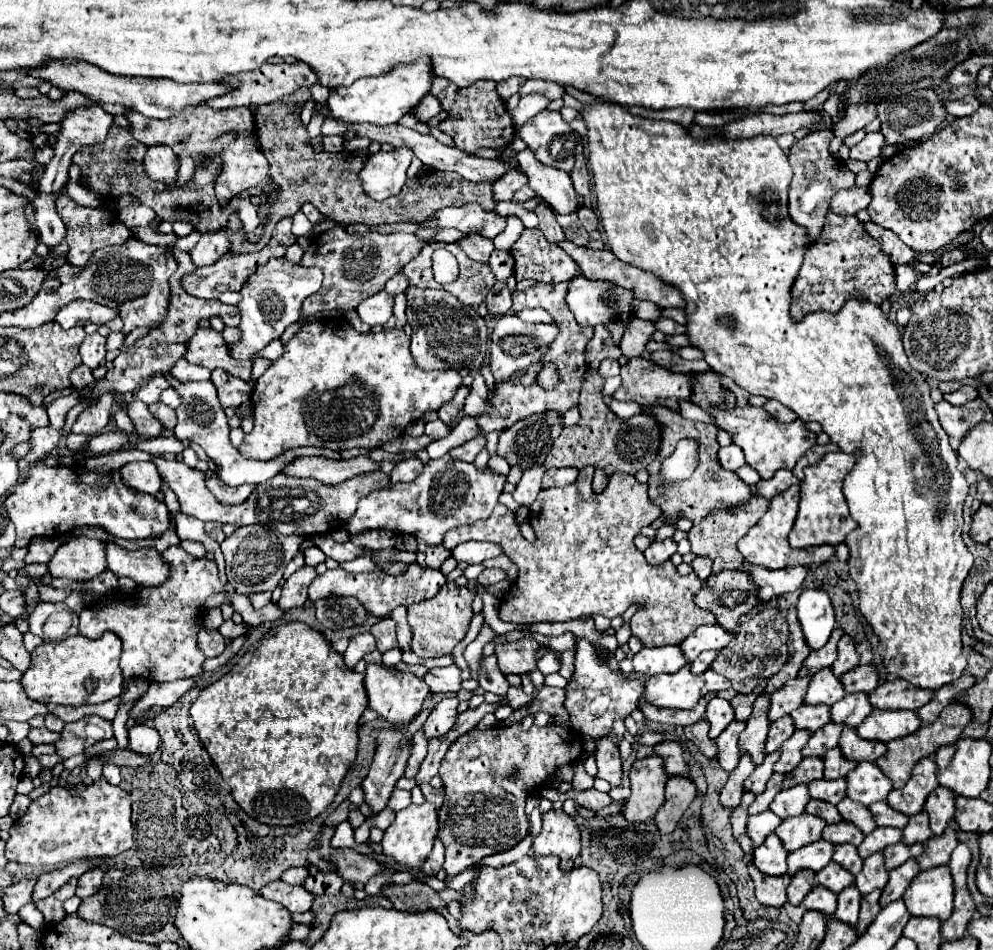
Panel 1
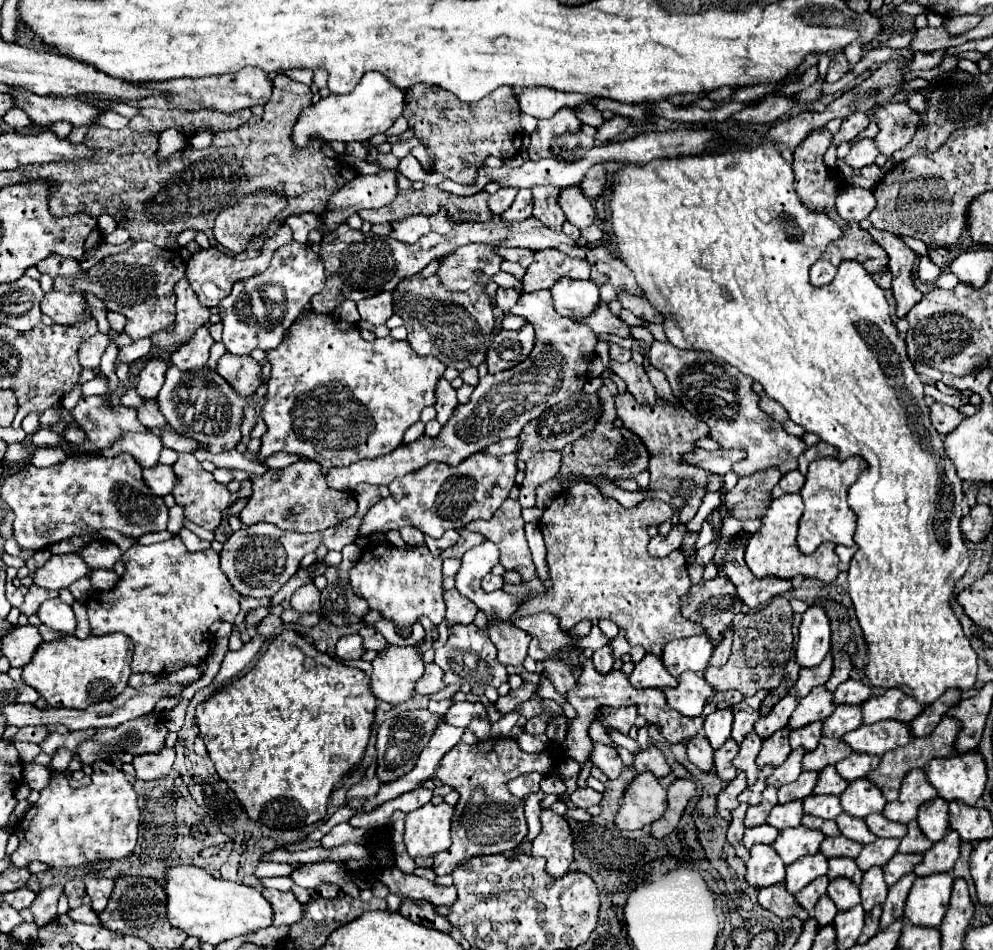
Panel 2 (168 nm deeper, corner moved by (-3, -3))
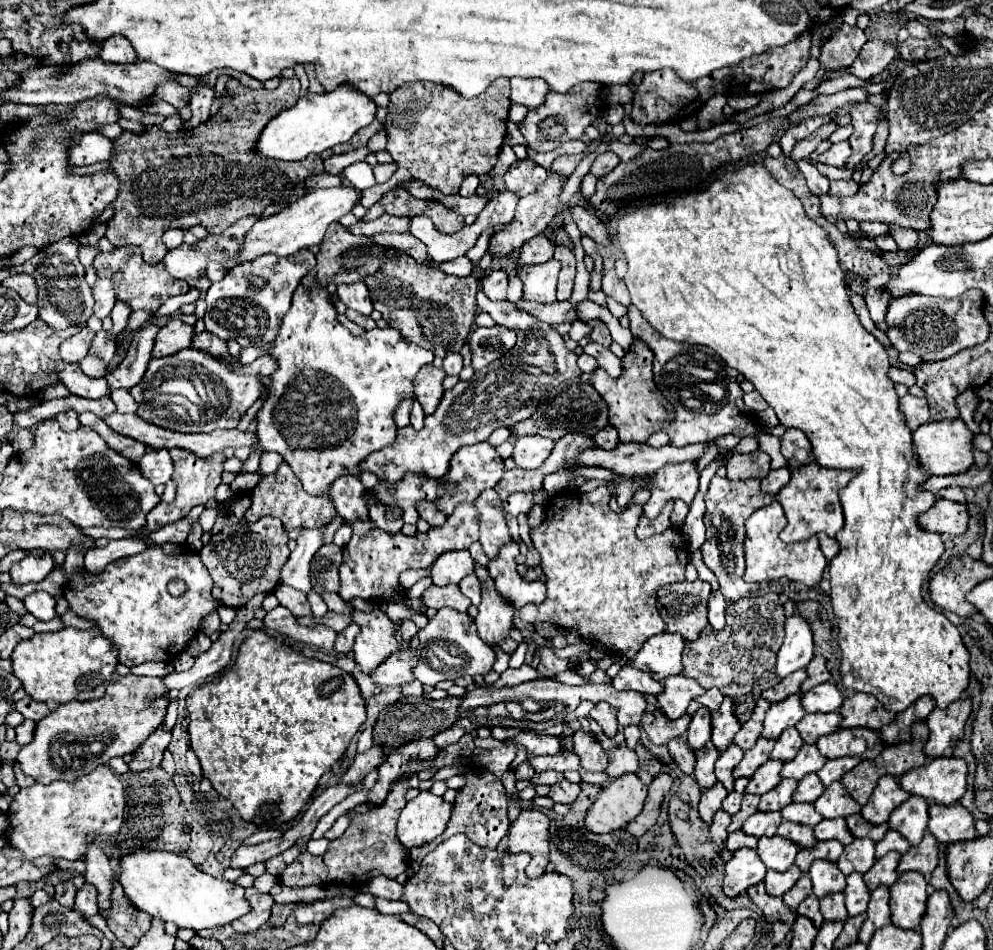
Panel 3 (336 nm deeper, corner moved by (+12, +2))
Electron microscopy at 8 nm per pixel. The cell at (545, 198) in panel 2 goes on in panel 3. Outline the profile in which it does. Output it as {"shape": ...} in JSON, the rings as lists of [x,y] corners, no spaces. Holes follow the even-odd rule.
{"shape":[[[518,159],[504,175],[504,183],[508,191],[516,191],[522,197],[536,191],[536,187],[546,177],[548,177],[548,171],[538,163],[534,163],[532,159]]]}

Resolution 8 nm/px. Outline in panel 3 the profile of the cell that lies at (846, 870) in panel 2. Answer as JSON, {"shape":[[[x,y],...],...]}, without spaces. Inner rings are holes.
{"shape":[[[824,861],[812,863],[810,879],[814,885],[814,895],[818,899],[822,899],[824,895],[832,895],[832,893],[842,891],[844,881],[846,881],[842,871],[836,867],[836,863],[824,863]]]}

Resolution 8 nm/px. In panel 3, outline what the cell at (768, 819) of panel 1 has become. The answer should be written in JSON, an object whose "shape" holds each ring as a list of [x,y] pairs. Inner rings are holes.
{"shape":[[[734,831],[734,833],[730,833],[728,835],[728,841],[726,841],[726,849],[728,851],[738,851],[738,849],[742,849],[742,847],[750,847],[750,849],[756,849],[756,843],[758,843],[758,839],[752,839],[750,835],[746,837],[744,835],[744,831]]]}

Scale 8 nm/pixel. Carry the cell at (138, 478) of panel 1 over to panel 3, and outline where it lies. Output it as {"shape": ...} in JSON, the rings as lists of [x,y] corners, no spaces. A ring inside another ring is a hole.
{"shape":[[[166,447],[144,453],[138,467],[140,467],[140,473],[146,479],[150,479],[154,485],[168,483],[172,477],[172,471],[174,471],[174,465],[172,465],[172,459],[170,459],[170,453]]]}

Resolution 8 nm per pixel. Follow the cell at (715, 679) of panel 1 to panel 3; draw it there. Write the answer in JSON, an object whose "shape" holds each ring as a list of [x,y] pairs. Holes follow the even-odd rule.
{"shape":[[[708,689],[704,695],[695,698],[700,705],[708,707],[710,711],[714,711],[714,709],[722,703],[722,699],[724,699],[724,697],[722,697],[722,693],[720,693],[720,691],[716,691],[716,689]]]}

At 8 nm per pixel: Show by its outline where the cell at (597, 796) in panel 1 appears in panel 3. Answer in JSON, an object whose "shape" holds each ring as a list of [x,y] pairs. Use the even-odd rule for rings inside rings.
{"shape":[[[562,779],[560,783],[556,783],[556,785],[550,787],[548,797],[550,797],[554,803],[566,803],[566,805],[570,805],[570,803],[578,797],[578,793],[580,793],[580,785]]]}

